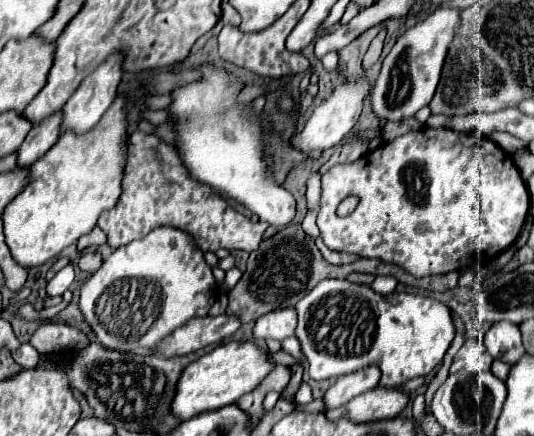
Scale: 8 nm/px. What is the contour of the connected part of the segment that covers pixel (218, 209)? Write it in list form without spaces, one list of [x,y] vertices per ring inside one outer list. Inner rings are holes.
[[[133,131],[127,137],[127,163],[123,169],[123,193],[111,211],[99,217],[99,227],[107,235],[107,243],[117,249],[135,239],[145,237],[155,227],[175,227],[195,237],[201,251],[217,249],[247,249],[253,251],[261,241],[267,225],[263,221],[253,223],[249,217],[237,213],[225,199],[213,197],[209,187],[189,179],[181,167],[181,159],[173,155],[173,147],[155,135]]]

